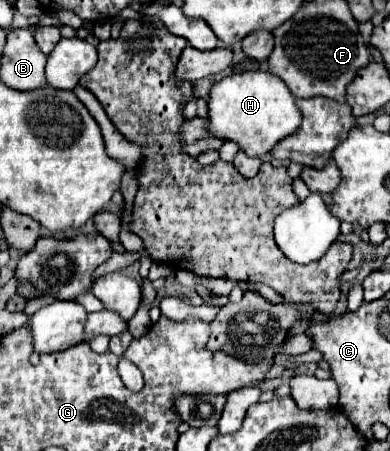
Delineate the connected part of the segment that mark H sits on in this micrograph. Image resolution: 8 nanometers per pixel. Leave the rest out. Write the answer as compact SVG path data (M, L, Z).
M245 71L233 73L215 83L209 95L209 123L211 133L221 139L233 139L239 147L251 155L267 155L281 139L293 135L303 121L301 111L295 105L295 97L287 91L285 83L269 71Z

